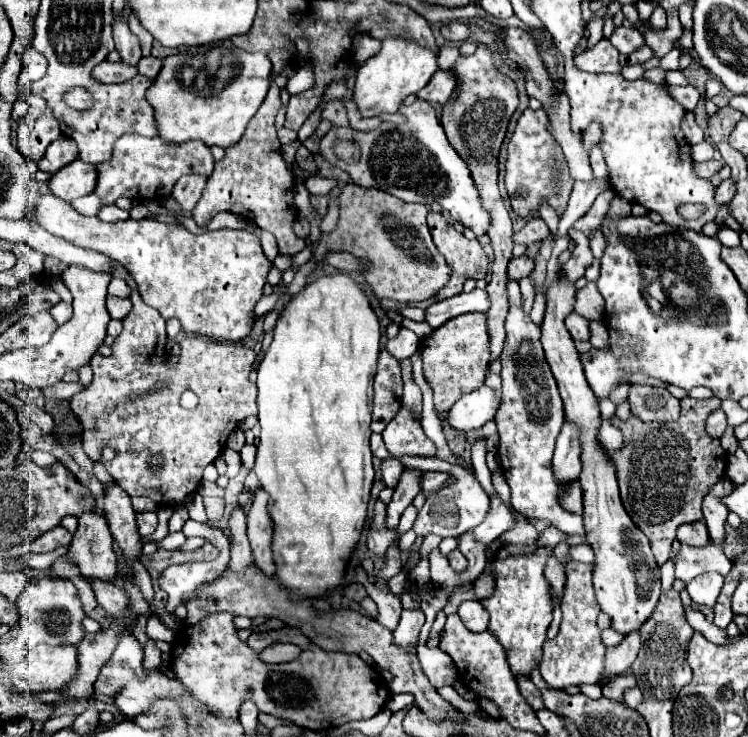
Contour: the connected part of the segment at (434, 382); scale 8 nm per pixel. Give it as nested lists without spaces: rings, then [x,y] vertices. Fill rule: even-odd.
[[[463,313],[447,325],[435,329],[427,339],[419,345],[423,355],[423,373],[429,379],[433,389],[433,401],[437,413],[449,411],[451,405],[471,389],[477,389],[485,381],[485,373],[489,367],[491,351],[489,351],[489,327],[485,313]]]

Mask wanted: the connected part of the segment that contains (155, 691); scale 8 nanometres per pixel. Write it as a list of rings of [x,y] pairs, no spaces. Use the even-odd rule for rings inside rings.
[[[123,631],[123,633],[119,633],[119,645],[115,647],[111,659],[107,661],[107,665],[103,665],[103,669],[95,681],[95,693],[105,693],[105,695],[117,693],[115,695],[117,707],[129,719],[133,719],[135,715],[143,713],[155,697],[179,693],[179,685],[175,685],[175,681],[171,681],[169,677],[161,675],[159,669],[145,673],[143,671],[143,647],[137,643],[137,639],[131,635],[131,631]]]

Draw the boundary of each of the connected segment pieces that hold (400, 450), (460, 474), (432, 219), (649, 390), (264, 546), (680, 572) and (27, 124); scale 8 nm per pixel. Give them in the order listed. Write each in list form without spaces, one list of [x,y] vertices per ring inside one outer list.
[[[401,405],[393,421],[383,431],[383,441],[391,457],[401,459],[405,455],[419,457],[435,457],[437,445],[423,433],[421,421],[415,417],[413,409]]]
[[[455,465],[453,475],[457,477],[457,481],[453,485],[427,495],[427,501],[425,501],[423,509],[419,511],[415,523],[413,523],[413,531],[419,537],[425,537],[425,535],[433,533],[442,538],[457,538],[457,535],[465,533],[467,529],[473,529],[481,521],[485,521],[485,517],[489,513],[487,493],[481,489],[481,485],[475,481],[475,477],[471,473],[467,473],[467,469]]]
[[[433,211],[427,215],[427,225],[429,225],[429,231],[431,231],[431,235],[433,235],[433,243],[437,245],[439,253],[441,253],[441,255],[445,257],[445,261],[447,261],[447,267],[451,269],[451,277],[449,277],[447,285],[441,287],[441,289],[433,295],[435,301],[441,301],[441,299],[447,299],[447,297],[453,297],[453,295],[461,293],[461,291],[463,291],[463,283],[465,283],[467,279],[483,279],[483,277],[485,277],[485,273],[487,273],[487,269],[489,269],[489,257],[487,257],[487,253],[483,251],[483,247],[481,247],[481,243],[479,243],[477,239],[469,241],[463,233],[457,233],[439,213],[433,213]]]
[[[633,385],[629,387],[629,405],[631,413],[641,421],[677,421],[681,413],[681,401],[673,397],[667,389]]]
[[[263,487],[253,493],[253,505],[247,513],[247,537],[251,541],[251,549],[259,569],[267,575],[275,575],[273,561],[273,531],[275,523],[267,511],[269,495]]]
[[[709,543],[703,549],[697,547],[687,547],[683,545],[679,555],[675,557],[675,577],[681,579],[683,583],[689,583],[701,573],[707,571],[717,571],[721,575],[727,575],[731,571],[731,561],[725,557],[723,549],[715,547]]]
[[[29,93],[27,103],[29,103],[29,113],[19,121],[17,143],[19,143],[19,151],[27,159],[39,161],[47,145],[61,135],[61,129],[47,101],[43,101],[39,95]]]

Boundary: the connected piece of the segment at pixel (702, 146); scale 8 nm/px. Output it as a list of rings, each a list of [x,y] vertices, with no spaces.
[[[707,141],[691,147],[691,157],[693,157],[693,161],[697,161],[697,163],[711,161],[711,159],[713,159],[713,153],[715,153],[715,149],[713,149]]]

